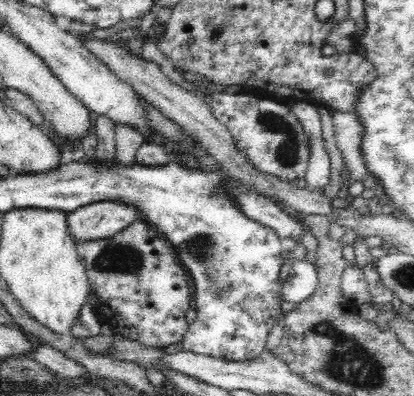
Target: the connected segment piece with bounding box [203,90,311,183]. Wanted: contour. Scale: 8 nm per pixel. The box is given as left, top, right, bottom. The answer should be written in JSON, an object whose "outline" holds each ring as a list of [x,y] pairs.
{"outline":[[[245,90],[238,93],[209,93],[203,97],[206,104],[211,108],[212,114],[218,119],[220,124],[224,124],[230,131],[232,140],[238,150],[244,153],[254,168],[268,174],[272,174],[278,179],[286,182],[294,182],[298,178],[305,178],[307,169],[311,166],[308,162],[310,158],[310,141],[306,137],[306,131],[298,117],[289,108],[289,102],[280,99],[267,99],[262,95],[250,94]]]}

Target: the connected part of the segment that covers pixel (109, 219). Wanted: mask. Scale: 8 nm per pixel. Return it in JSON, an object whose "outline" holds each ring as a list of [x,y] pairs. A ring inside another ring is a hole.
{"outline":[[[96,202],[68,213],[68,231],[74,242],[114,236],[132,222],[144,220],[142,212],[122,202]]]}

